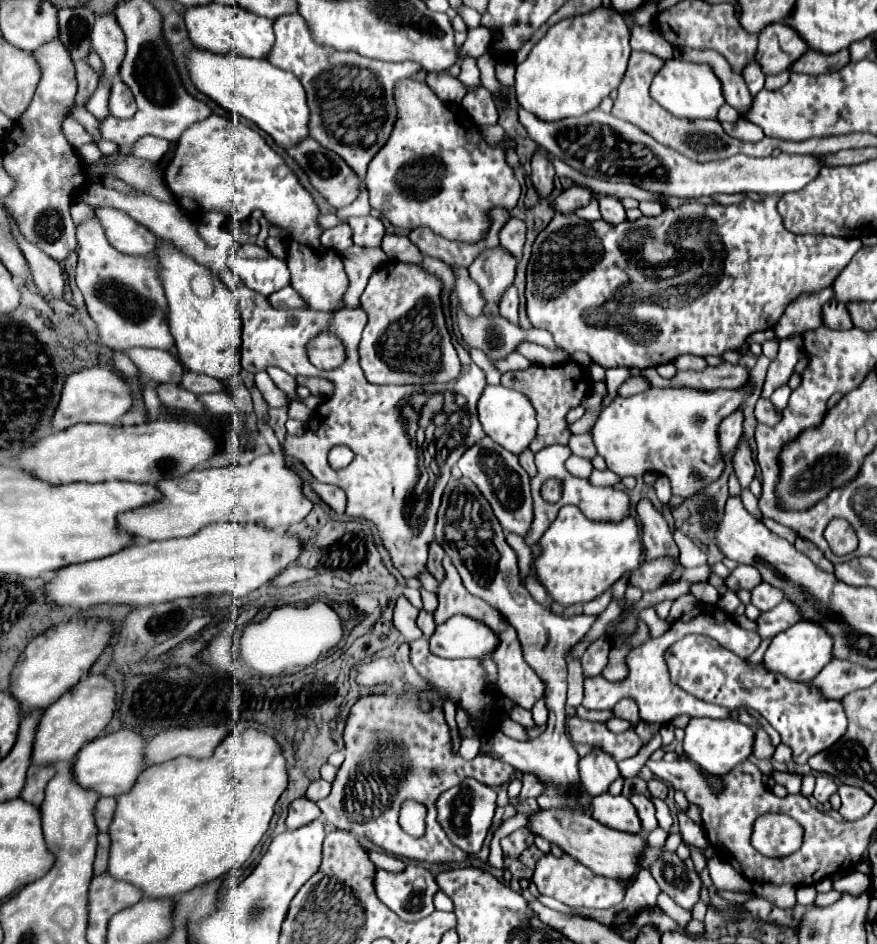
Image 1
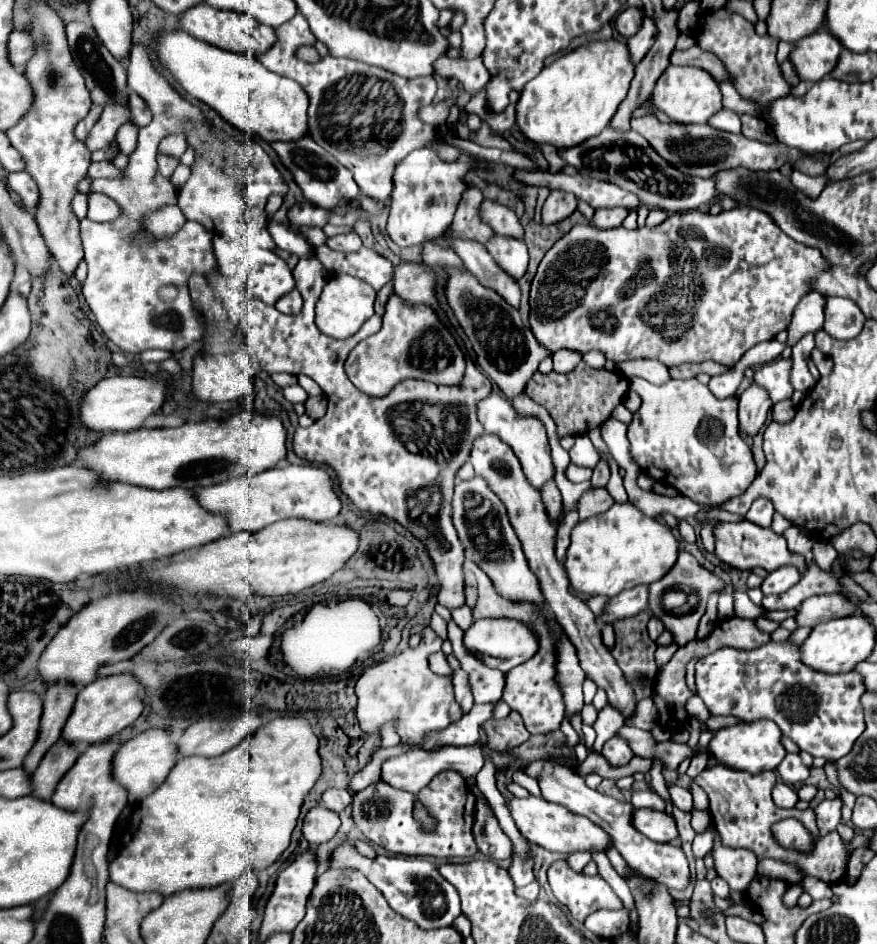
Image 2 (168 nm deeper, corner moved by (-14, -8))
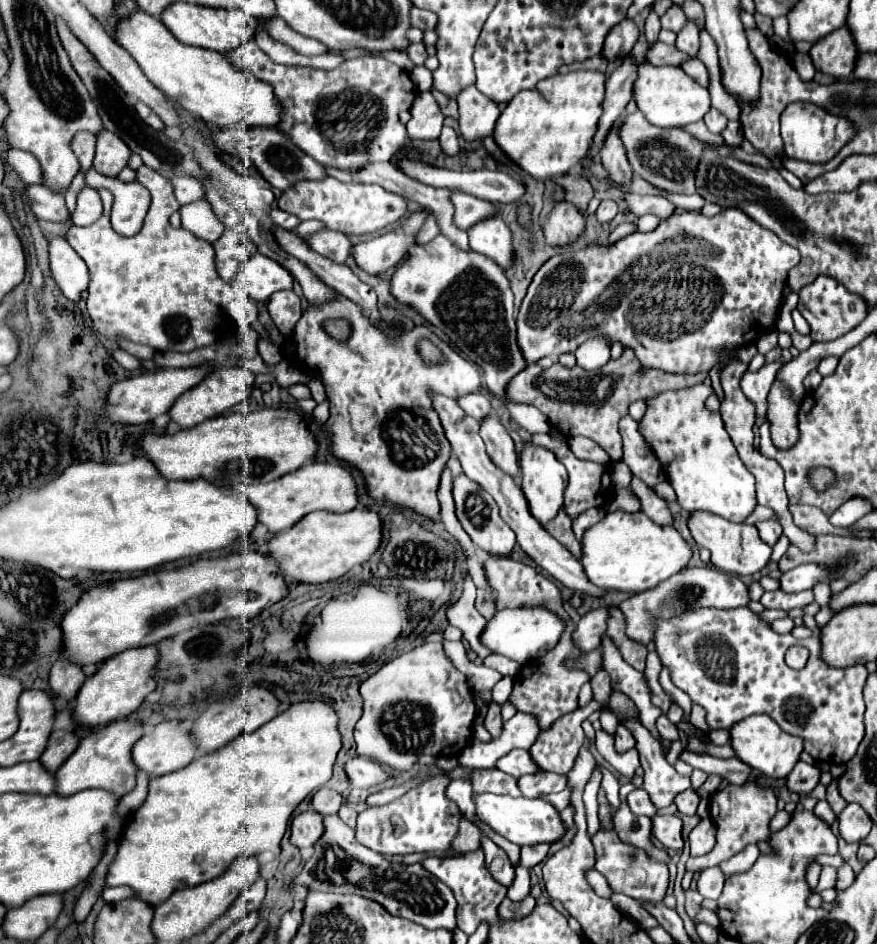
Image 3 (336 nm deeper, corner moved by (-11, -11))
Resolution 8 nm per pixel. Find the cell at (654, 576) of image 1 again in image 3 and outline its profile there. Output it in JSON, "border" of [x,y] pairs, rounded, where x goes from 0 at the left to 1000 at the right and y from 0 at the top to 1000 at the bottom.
{"border":[[[690,641],[690,643],[681,643],[676,647],[672,647],[669,651],[662,654],[662,658],[658,660],[656,666],[656,681],[662,685],[662,690],[676,690],[685,683],[685,675],[692,668],[692,656],[694,656],[694,647],[699,641]]]}

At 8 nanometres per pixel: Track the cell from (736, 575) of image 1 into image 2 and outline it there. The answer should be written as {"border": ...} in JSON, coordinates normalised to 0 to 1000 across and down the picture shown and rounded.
{"border":[[[892,600],[885,602],[883,606],[878,606],[871,617],[869,617],[869,627],[876,629],[894,629],[896,625],[901,625],[905,619],[910,619],[910,614],[914,612],[914,608],[910,606],[910,602],[901,602],[901,600]]]}

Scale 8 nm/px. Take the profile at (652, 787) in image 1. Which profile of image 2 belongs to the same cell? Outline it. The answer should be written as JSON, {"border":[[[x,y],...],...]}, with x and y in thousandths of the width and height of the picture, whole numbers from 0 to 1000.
{"border":[[[766,833],[766,835],[764,835],[764,845],[766,845],[766,852],[773,854],[775,858],[780,858],[780,860],[787,860],[787,858],[791,856],[787,837],[782,837],[782,835],[778,835],[778,833]]]}

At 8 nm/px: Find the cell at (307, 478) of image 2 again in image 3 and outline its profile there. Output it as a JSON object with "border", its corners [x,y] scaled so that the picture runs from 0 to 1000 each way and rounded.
{"border":[[[357,488],[350,490],[314,510],[293,512],[293,514],[270,514],[266,516],[270,524],[277,524],[293,541],[293,554],[302,556],[309,565],[327,563],[336,556],[345,546],[355,541],[375,541],[375,543],[393,543],[405,539],[405,510],[398,497],[387,490],[375,488]]]}

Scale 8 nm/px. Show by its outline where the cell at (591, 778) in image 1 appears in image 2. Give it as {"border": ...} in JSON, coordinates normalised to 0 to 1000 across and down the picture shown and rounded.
{"border":[[[700,780],[700,782],[696,782],[696,784],[689,788],[686,799],[696,805],[698,811],[716,809],[718,803],[723,801],[721,792],[716,792],[716,786],[714,786],[709,780]]]}

